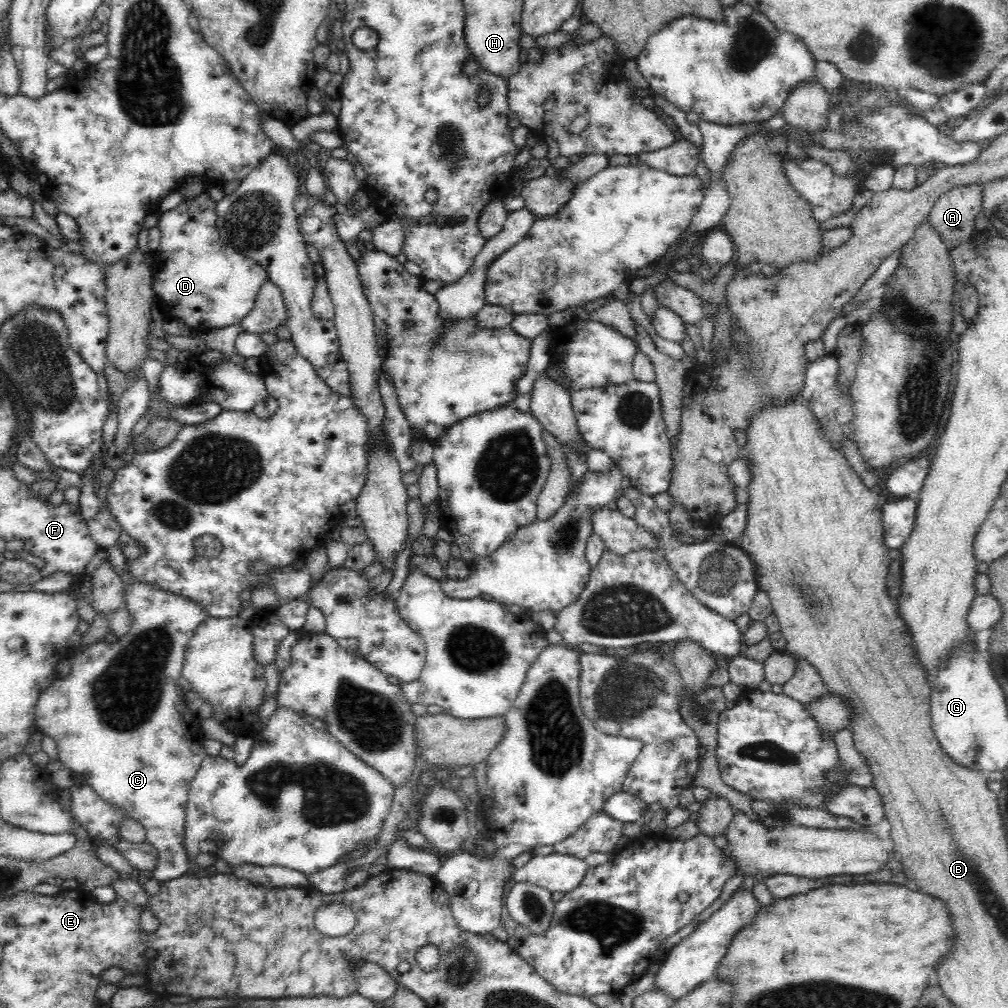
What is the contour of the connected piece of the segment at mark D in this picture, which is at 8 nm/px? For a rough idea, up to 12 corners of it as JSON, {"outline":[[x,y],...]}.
{"outline":[[206,192],[163,212],[153,291],[196,333],[268,278],[219,238]]}

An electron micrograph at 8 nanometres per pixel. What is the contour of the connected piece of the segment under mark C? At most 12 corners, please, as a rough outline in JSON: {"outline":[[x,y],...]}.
{"outline":[[127,571],[130,632],[74,652],[35,725],[182,876],[202,605]]}

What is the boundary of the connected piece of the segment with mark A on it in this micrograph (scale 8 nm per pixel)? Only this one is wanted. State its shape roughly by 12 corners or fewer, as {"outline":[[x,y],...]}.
{"outline":[[983,183],[946,191],[926,221],[946,249],[965,244]]}

